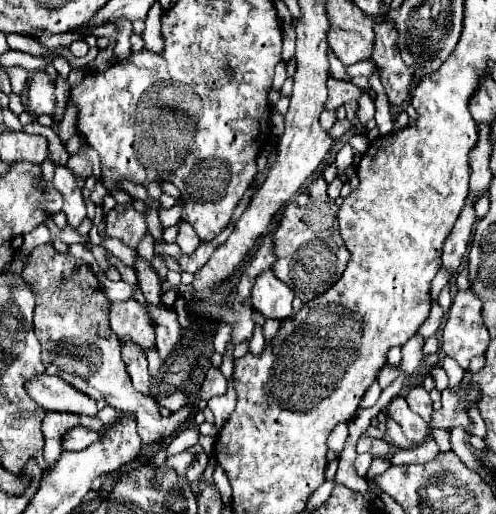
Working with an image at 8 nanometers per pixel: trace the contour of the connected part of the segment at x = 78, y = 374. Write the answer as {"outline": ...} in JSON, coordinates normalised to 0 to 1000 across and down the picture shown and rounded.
{"outline":[[[93,473],[60,492],[44,539],[65,551],[73,570],[69,644],[85,671],[93,726],[125,733],[133,745],[181,768],[185,776],[230,776],[230,792],[238,800],[274,811],[278,846],[286,850],[290,866],[310,866],[323,854],[355,842],[359,831],[379,815],[383,800],[367,792],[331,815],[310,776],[290,772],[266,757],[262,733],[242,695],[238,656],[218,628],[226,586],[206,566],[202,547],[185,531],[181,516],[145,496],[117,492],[105,473]]]}

